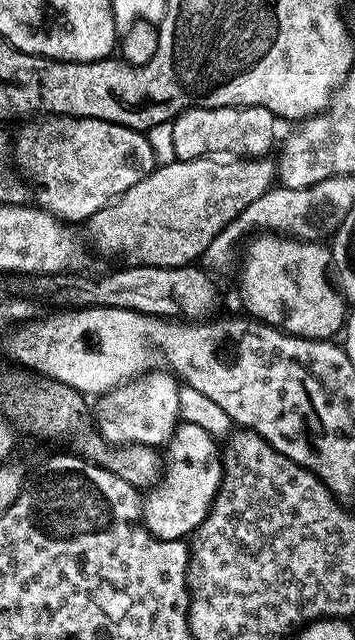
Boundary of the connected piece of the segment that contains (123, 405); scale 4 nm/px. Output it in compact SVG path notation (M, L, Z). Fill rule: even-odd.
M167 371L148 372L100 396L94 403L96 430L106 440L112 440L113 431L127 431L128 438L137 444L154 449L166 446L180 423L180 382Z

